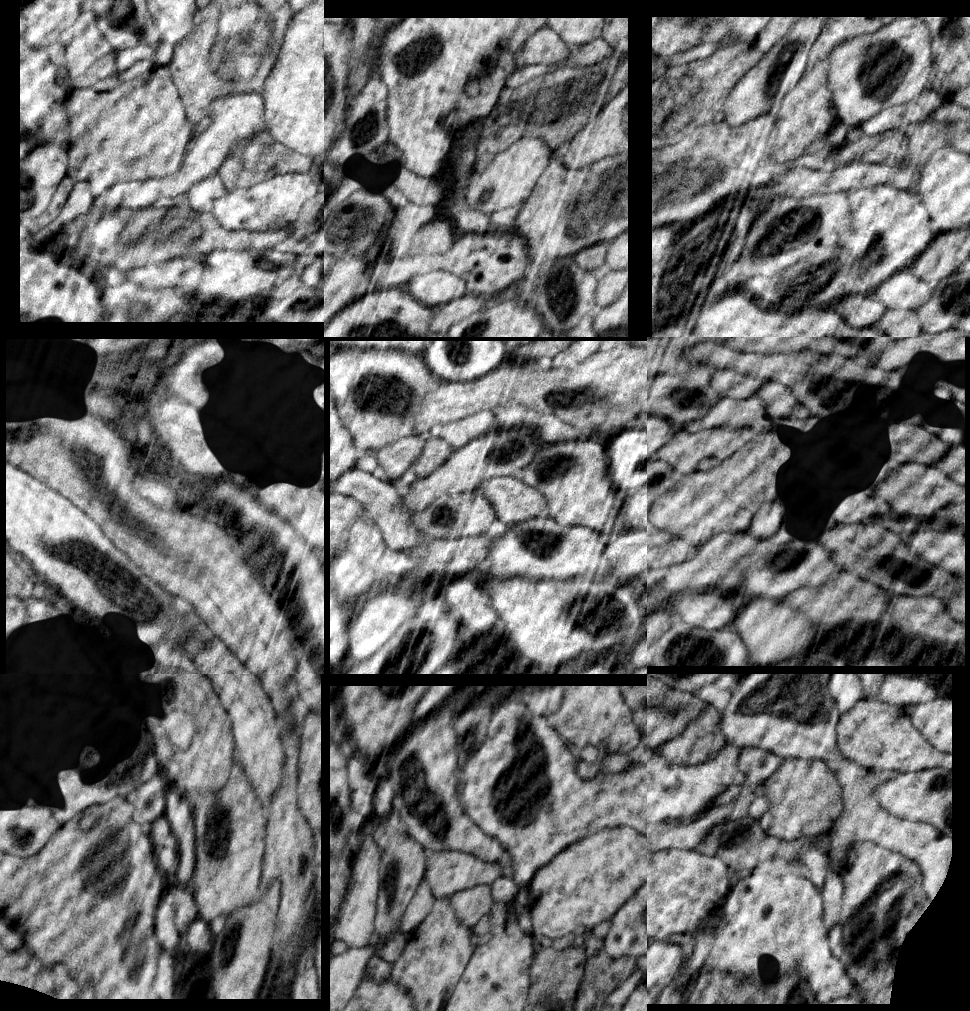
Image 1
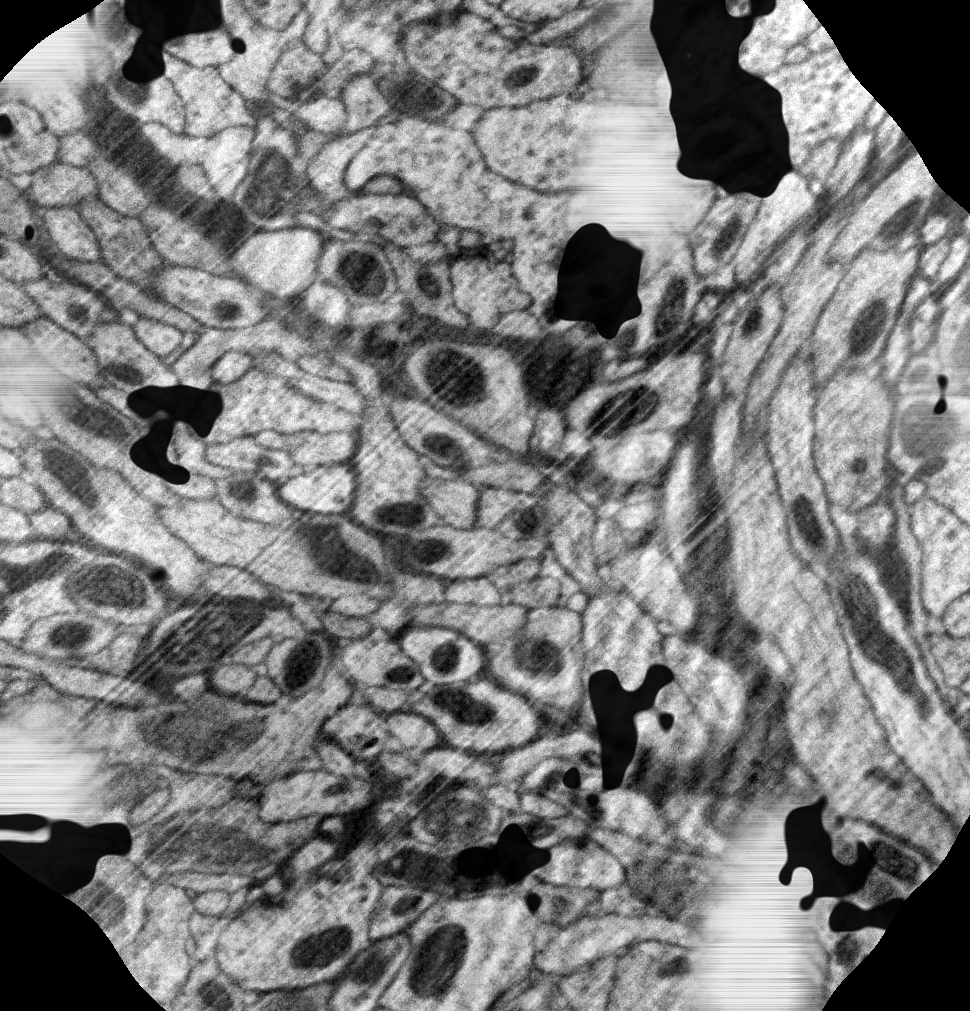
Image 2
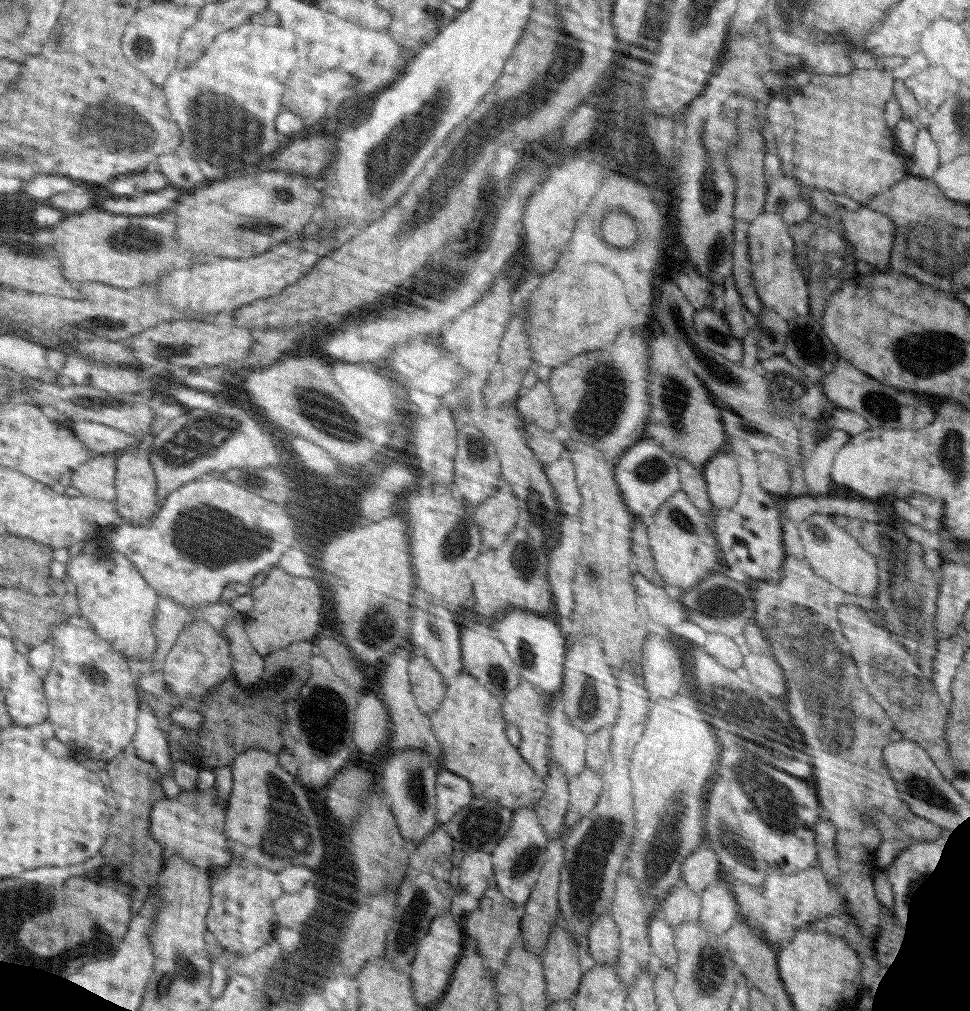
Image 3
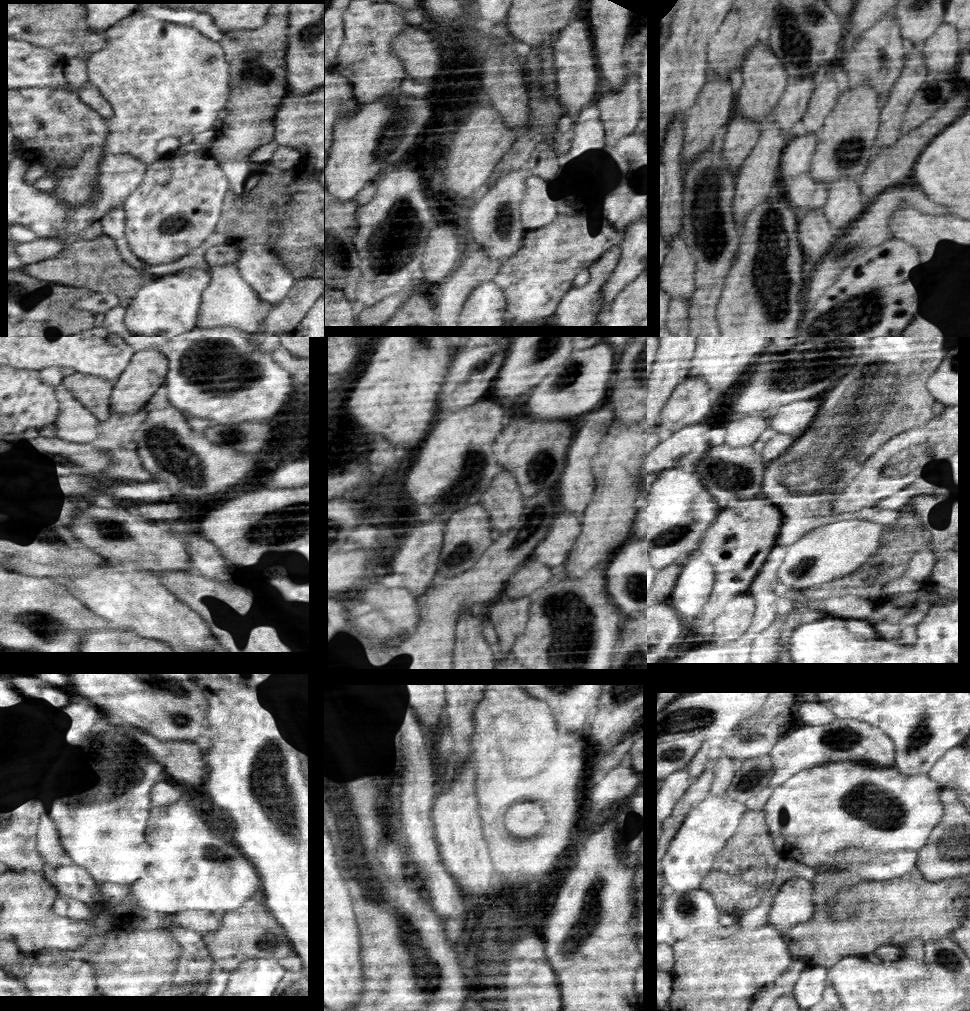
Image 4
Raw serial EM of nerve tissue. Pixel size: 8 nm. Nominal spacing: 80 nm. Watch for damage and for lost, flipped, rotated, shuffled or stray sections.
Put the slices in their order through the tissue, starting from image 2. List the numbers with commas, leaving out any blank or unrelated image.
2, 1, 3, 4

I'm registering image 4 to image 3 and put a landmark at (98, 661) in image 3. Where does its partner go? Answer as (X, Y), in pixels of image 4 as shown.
(171, 244)

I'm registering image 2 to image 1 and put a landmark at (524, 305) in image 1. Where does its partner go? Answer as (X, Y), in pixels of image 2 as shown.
(338, 676)

